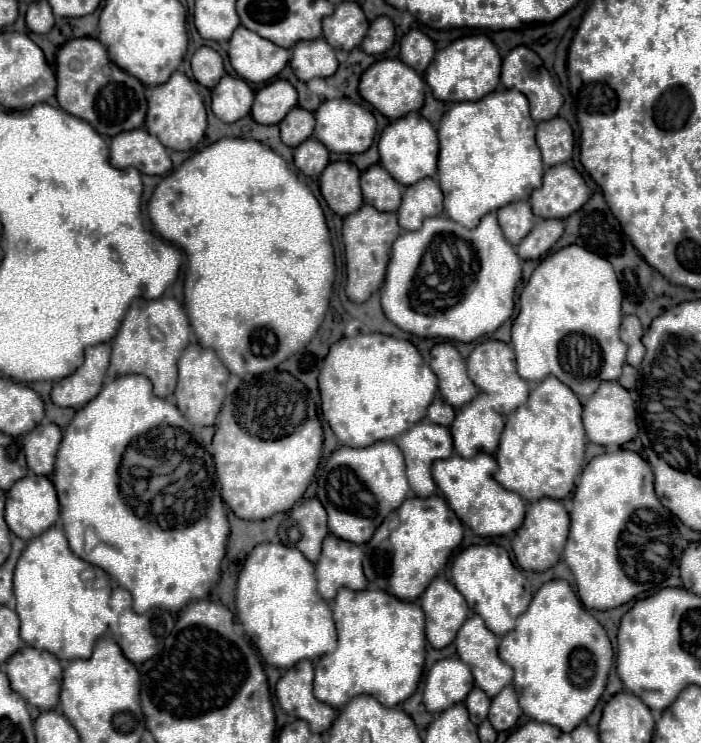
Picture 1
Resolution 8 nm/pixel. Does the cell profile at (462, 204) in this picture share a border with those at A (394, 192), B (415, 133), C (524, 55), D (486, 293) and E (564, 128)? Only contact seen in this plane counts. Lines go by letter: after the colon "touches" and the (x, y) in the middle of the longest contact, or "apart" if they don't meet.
A: apart
B: touches (437, 159)
C: touches (524, 96)
D: touches (466, 226)
E: touches (538, 145)

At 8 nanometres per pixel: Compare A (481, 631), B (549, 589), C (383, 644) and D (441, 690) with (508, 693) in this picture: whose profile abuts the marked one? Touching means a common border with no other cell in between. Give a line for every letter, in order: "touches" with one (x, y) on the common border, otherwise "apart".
A: touches (501, 690)
B: touches (519, 705)
C: apart
D: apart

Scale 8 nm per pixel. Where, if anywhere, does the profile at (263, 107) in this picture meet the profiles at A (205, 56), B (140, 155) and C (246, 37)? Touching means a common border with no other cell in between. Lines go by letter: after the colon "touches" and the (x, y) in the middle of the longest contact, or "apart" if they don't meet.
A: apart
B: apart
C: touches (267, 82)

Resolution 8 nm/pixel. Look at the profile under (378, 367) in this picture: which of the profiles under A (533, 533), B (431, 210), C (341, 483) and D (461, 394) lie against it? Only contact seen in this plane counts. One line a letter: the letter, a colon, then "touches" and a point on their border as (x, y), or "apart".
A: apart
B: apart
C: touches (371, 444)
D: touches (434, 374)

